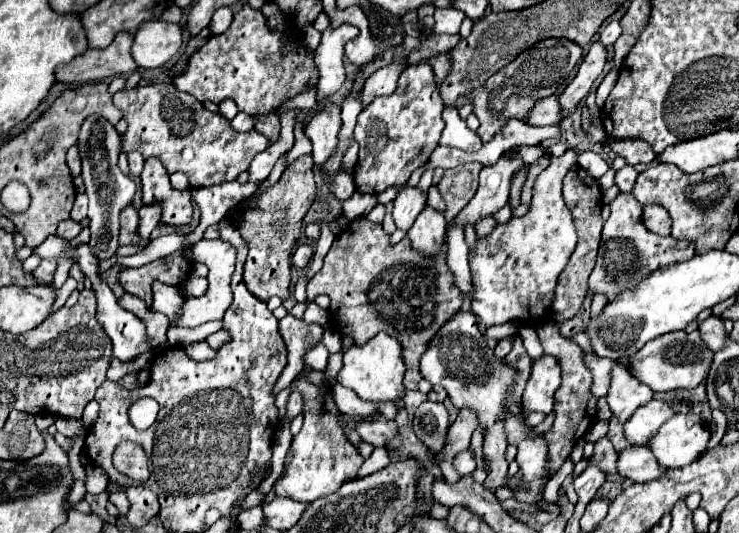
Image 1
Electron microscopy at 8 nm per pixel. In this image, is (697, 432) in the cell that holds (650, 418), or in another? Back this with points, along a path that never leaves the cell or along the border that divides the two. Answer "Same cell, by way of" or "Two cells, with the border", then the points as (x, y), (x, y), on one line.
Two cells, with the border (646, 446), (646, 442), (649, 442), (658, 426), (664, 425), (666, 420), (669, 420), (676, 414)

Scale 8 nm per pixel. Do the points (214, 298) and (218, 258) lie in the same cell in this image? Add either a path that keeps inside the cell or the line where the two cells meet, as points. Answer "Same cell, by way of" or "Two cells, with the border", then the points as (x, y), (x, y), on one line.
Same cell, by way of (215, 278)

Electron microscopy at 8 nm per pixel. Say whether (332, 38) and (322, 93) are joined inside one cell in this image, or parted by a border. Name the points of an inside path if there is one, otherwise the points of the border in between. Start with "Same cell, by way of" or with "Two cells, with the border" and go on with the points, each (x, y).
Same cell, by way of (324, 91)

